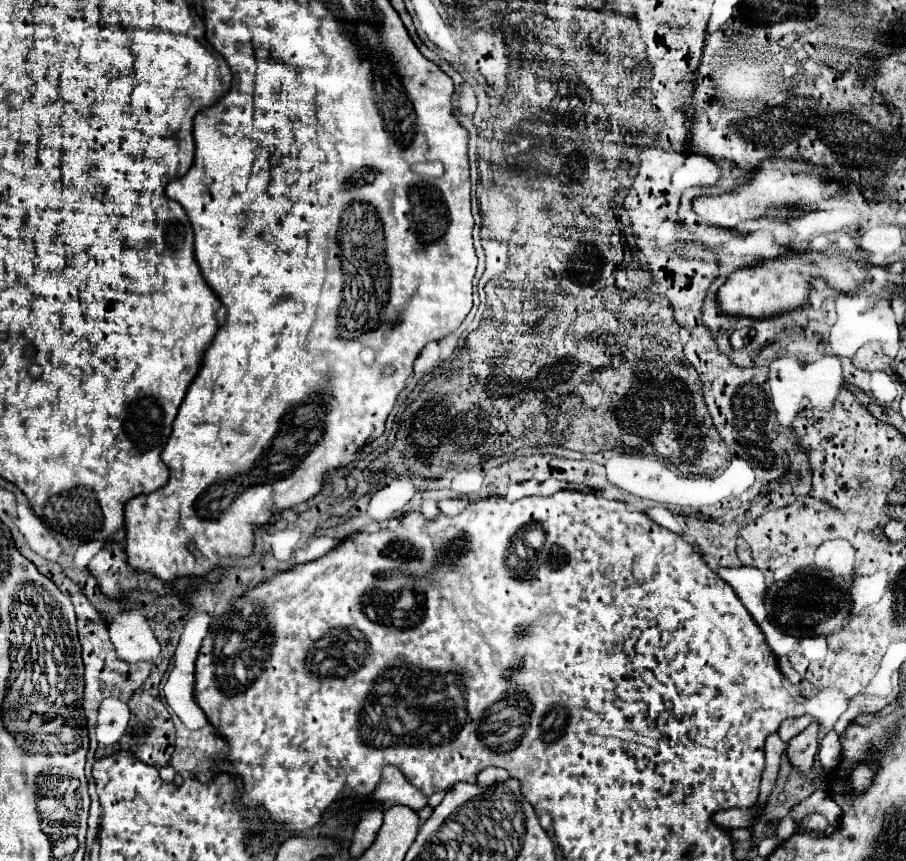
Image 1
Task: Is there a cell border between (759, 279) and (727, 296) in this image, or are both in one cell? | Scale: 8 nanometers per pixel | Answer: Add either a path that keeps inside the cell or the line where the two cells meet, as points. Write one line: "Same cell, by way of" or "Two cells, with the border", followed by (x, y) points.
Same cell, by way of (743, 287)

